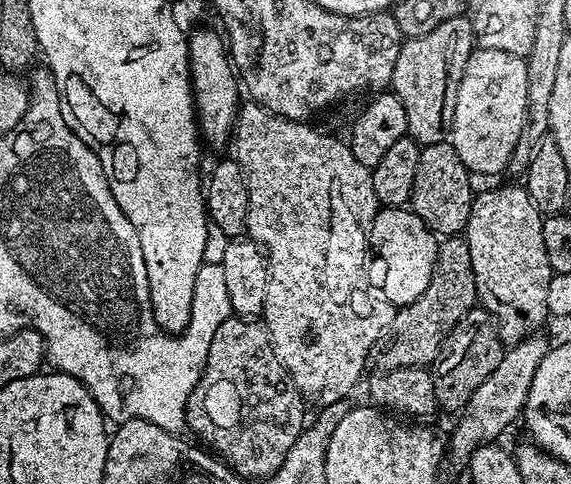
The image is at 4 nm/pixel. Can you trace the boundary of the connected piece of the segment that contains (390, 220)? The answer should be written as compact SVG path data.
M382 207L367 232L368 247L372 255L373 252L377 255L368 261L367 268L380 295L394 306L415 302L415 298L427 290L427 282L431 282L431 274L437 264L438 243L434 232L408 207Z

